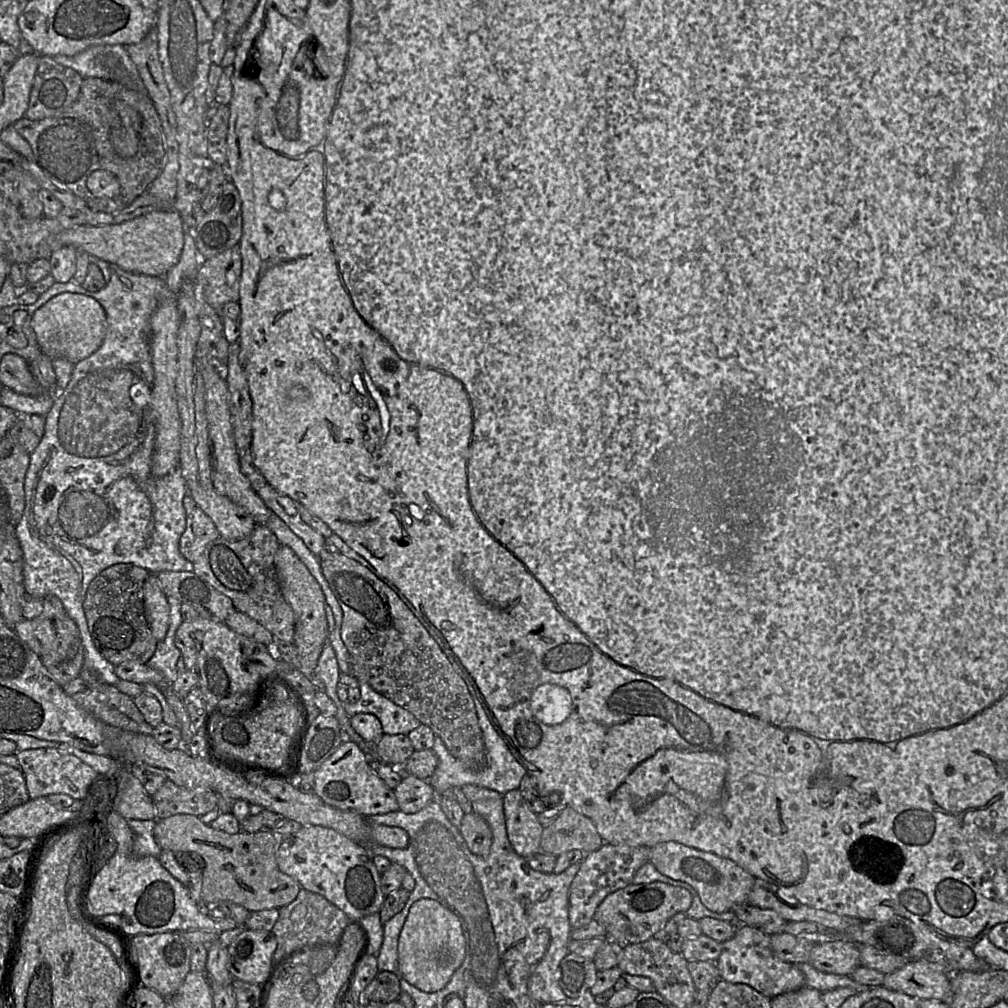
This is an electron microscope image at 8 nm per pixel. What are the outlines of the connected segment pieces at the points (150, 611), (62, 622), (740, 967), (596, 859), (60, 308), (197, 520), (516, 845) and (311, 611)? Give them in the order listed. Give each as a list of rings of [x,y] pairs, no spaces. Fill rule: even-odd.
[[[155,574],[143,585],[143,605],[146,620],[157,641],[165,639],[170,625],[170,605]]]
[[[68,614],[55,615],[52,625],[57,636],[54,650],[40,657],[51,677],[61,686],[77,678],[84,656],[78,628]]]
[[[738,924],[733,938],[723,942],[716,965],[720,980],[747,984],[771,999],[806,986],[805,975],[797,964],[785,962],[773,953],[769,935],[743,924]]]
[[[604,843],[596,851],[586,853],[569,888],[569,923],[579,928],[589,924],[601,902],[611,893],[631,884],[635,873],[649,861],[649,848]]]
[[[63,292],[34,312],[31,326],[45,355],[52,359],[65,358],[75,364],[101,345],[107,331],[107,319],[104,308],[96,299],[83,294]]]
[[[187,493],[183,500],[186,512],[186,529],[179,541],[180,553],[191,563],[204,552],[206,546],[220,534],[211,518]]]
[[[518,789],[503,794],[503,809],[507,836],[515,852],[523,858],[539,852],[543,827]]]
[[[279,545],[274,556],[274,568],[282,595],[295,618],[293,644],[297,649],[297,665],[293,667],[304,675],[311,676],[324,646],[328,643],[329,624],[324,593],[306,565],[290,547]]]

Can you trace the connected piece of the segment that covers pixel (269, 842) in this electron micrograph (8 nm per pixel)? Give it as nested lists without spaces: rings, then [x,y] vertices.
[[[177,814],[155,820],[153,835],[162,850],[196,854],[202,859],[201,899],[205,906],[217,905],[221,901],[230,901],[243,906],[249,912],[279,909],[291,903],[302,889],[298,881],[280,871],[276,862],[276,851],[286,836],[273,834],[270,830],[261,830],[255,833],[241,831],[236,834],[229,834],[213,829],[203,823],[198,816]]]

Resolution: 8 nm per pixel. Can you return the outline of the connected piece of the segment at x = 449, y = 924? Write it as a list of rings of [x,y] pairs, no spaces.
[[[419,899],[415,901],[409,909],[405,923],[402,927],[402,930],[400,932],[399,939],[398,939],[398,975],[399,977],[406,980],[408,983],[410,983],[411,985],[415,986],[416,988],[424,992],[433,993],[443,989],[450,981],[451,977],[453,976],[453,973],[460,967],[460,965],[464,960],[465,938],[466,938],[466,933],[460,927],[460,921],[458,920],[458,917],[449,908],[443,906],[438,901],[432,900],[432,899]]]

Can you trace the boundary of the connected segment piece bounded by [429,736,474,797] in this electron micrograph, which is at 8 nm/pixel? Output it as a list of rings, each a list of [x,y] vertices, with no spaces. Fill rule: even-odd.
[[[439,736],[435,737],[432,749],[438,758],[438,764],[429,783],[435,789],[437,797],[451,788],[461,788],[467,784],[474,785],[468,777],[470,775],[463,773],[465,764],[448,751]]]

